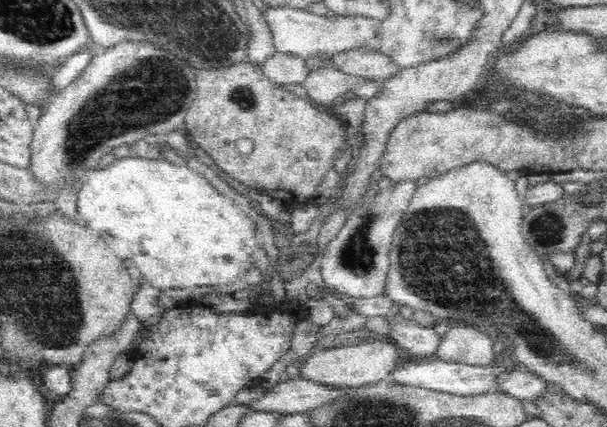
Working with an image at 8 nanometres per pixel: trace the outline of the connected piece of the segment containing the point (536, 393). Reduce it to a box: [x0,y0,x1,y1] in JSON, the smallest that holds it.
[499,368,550,403]

